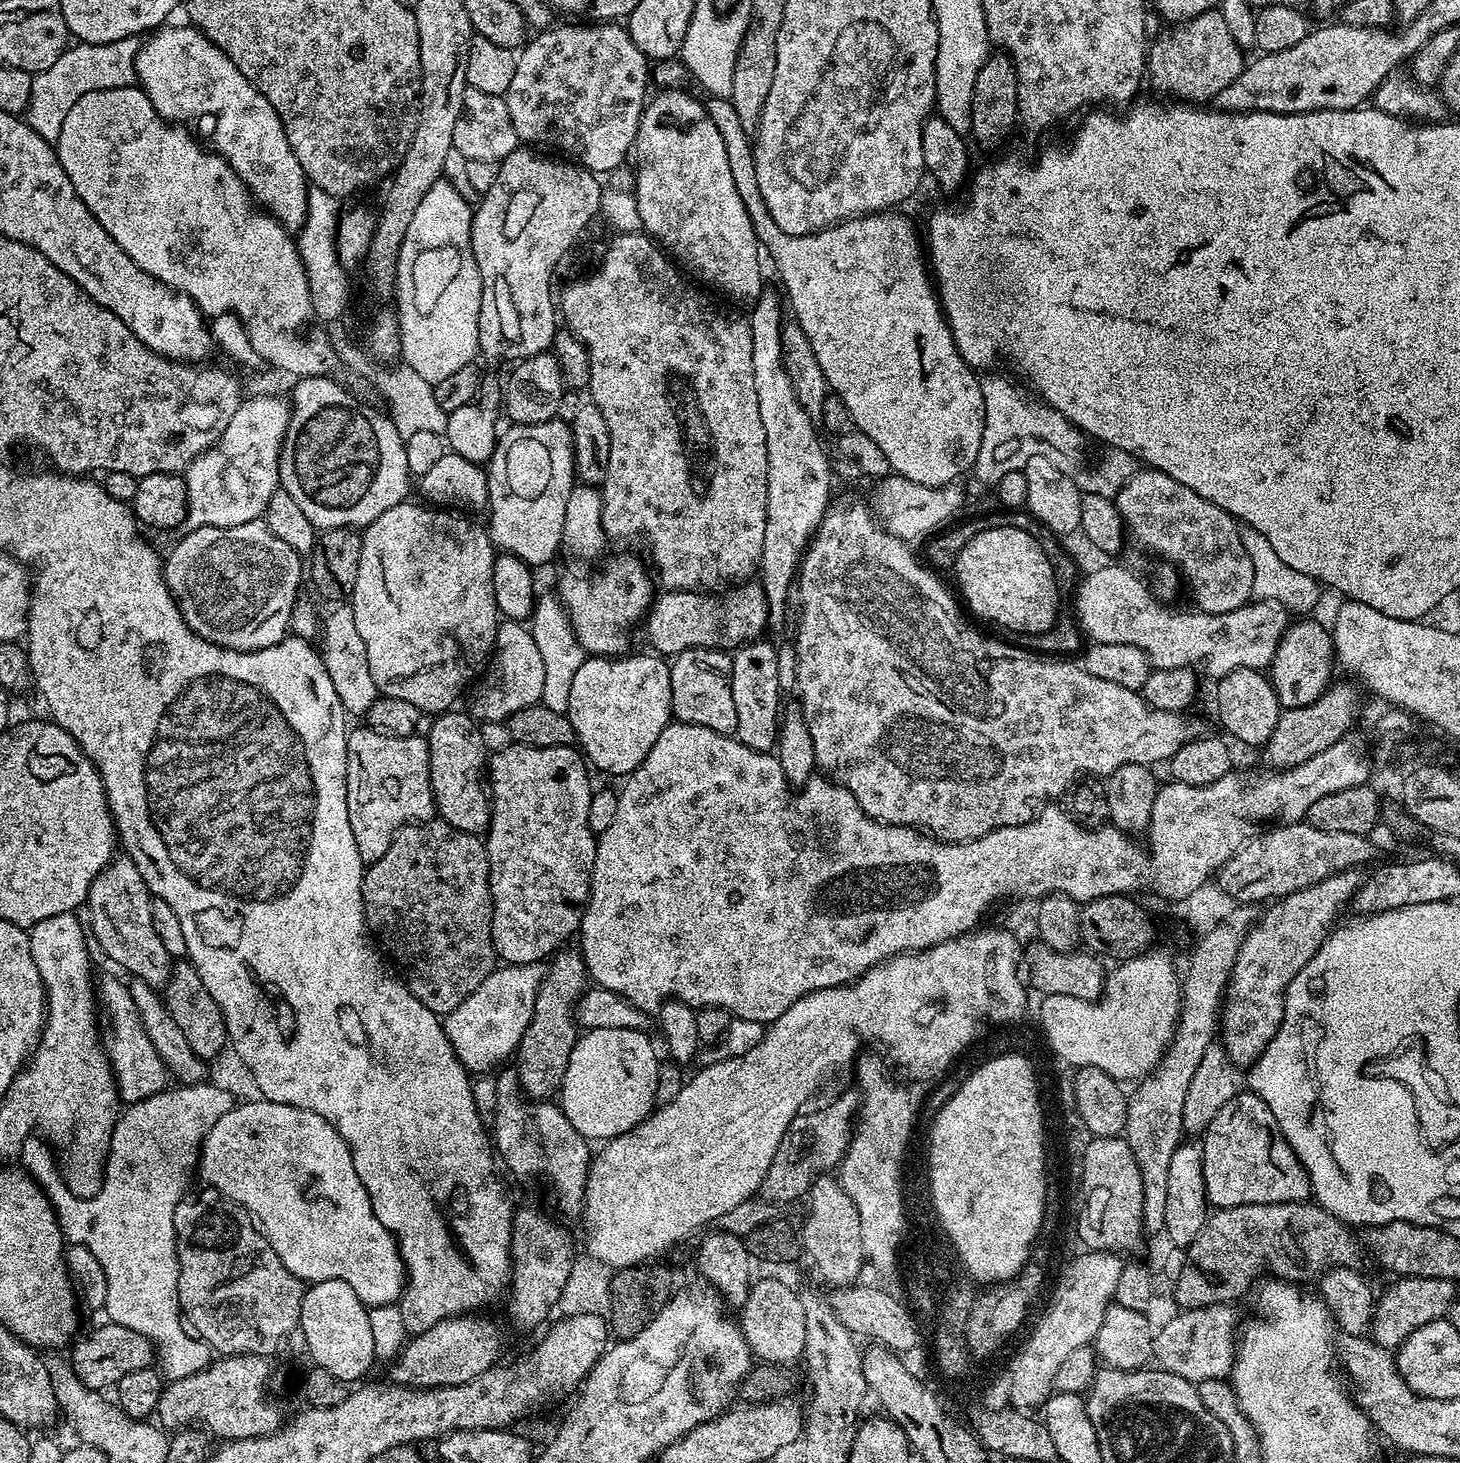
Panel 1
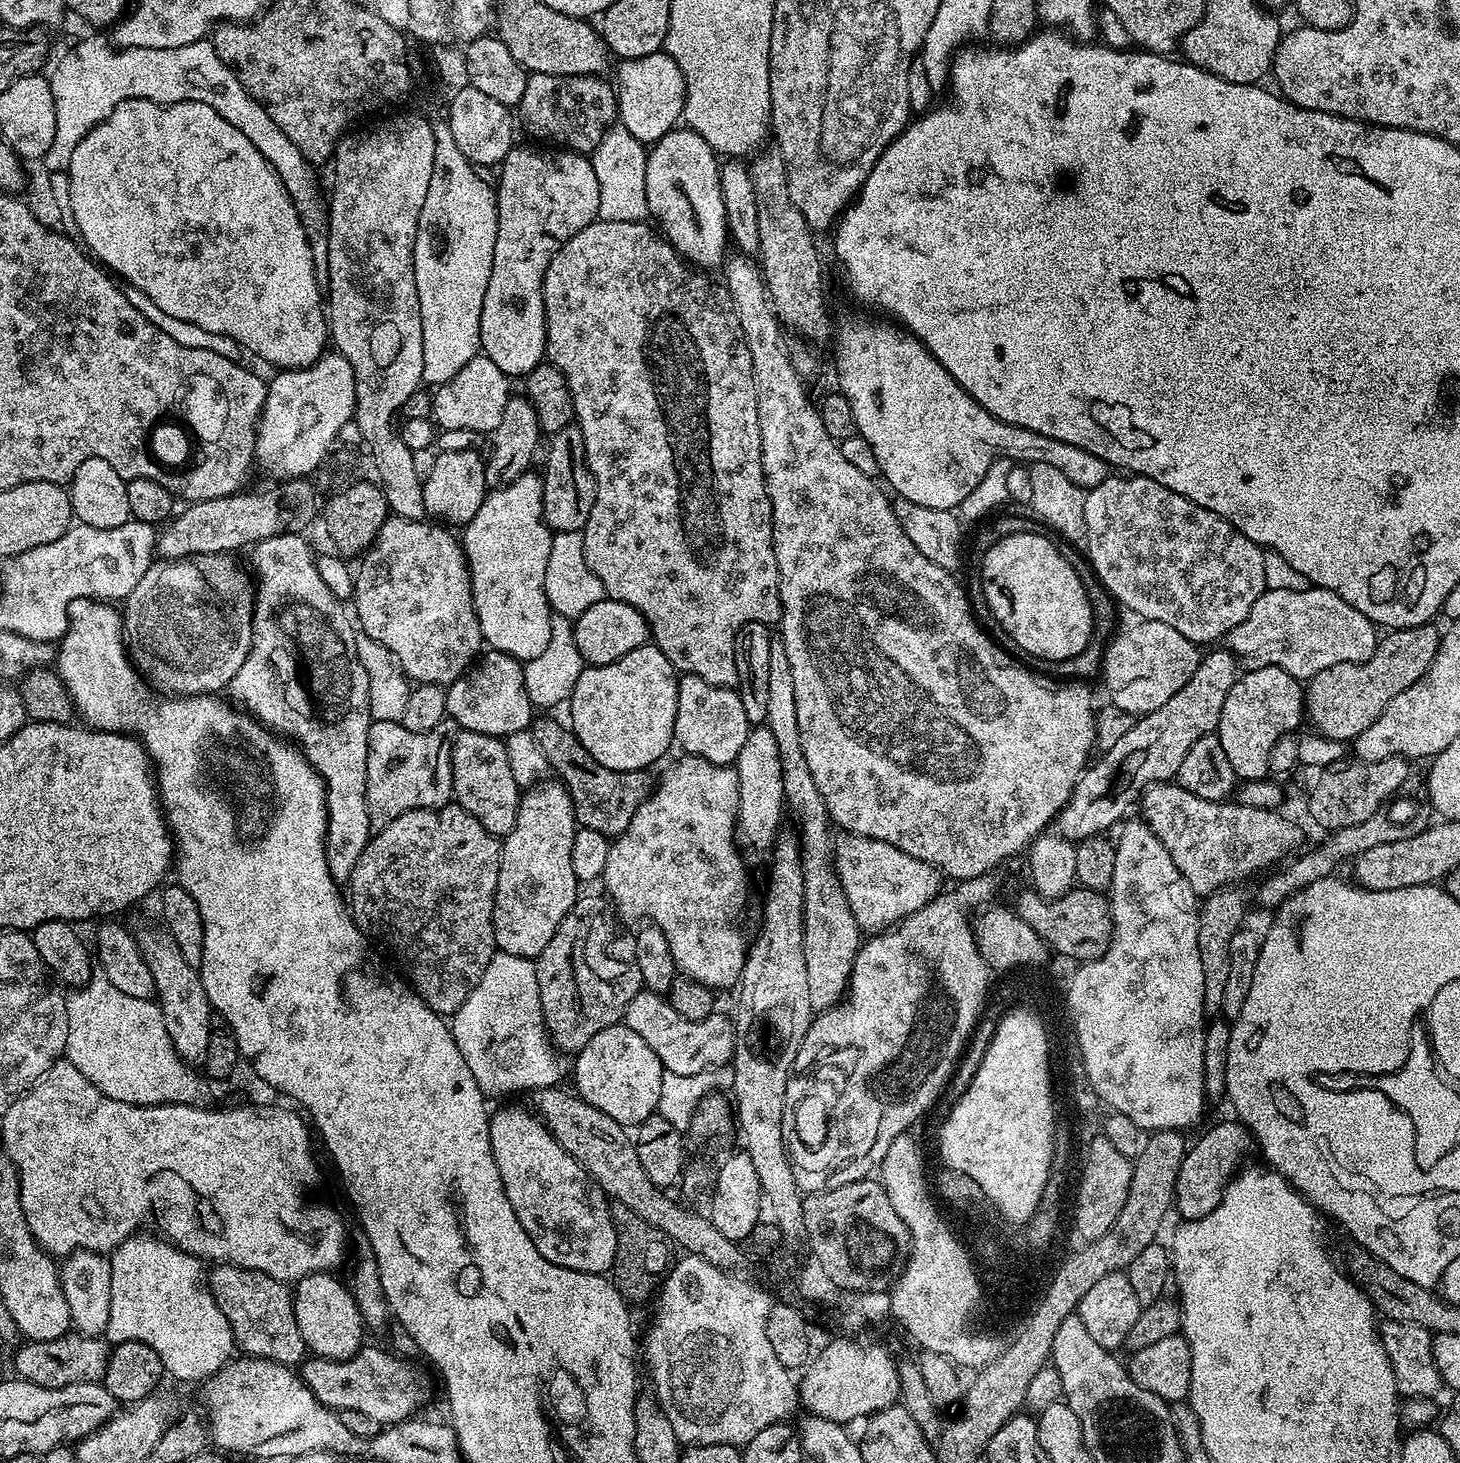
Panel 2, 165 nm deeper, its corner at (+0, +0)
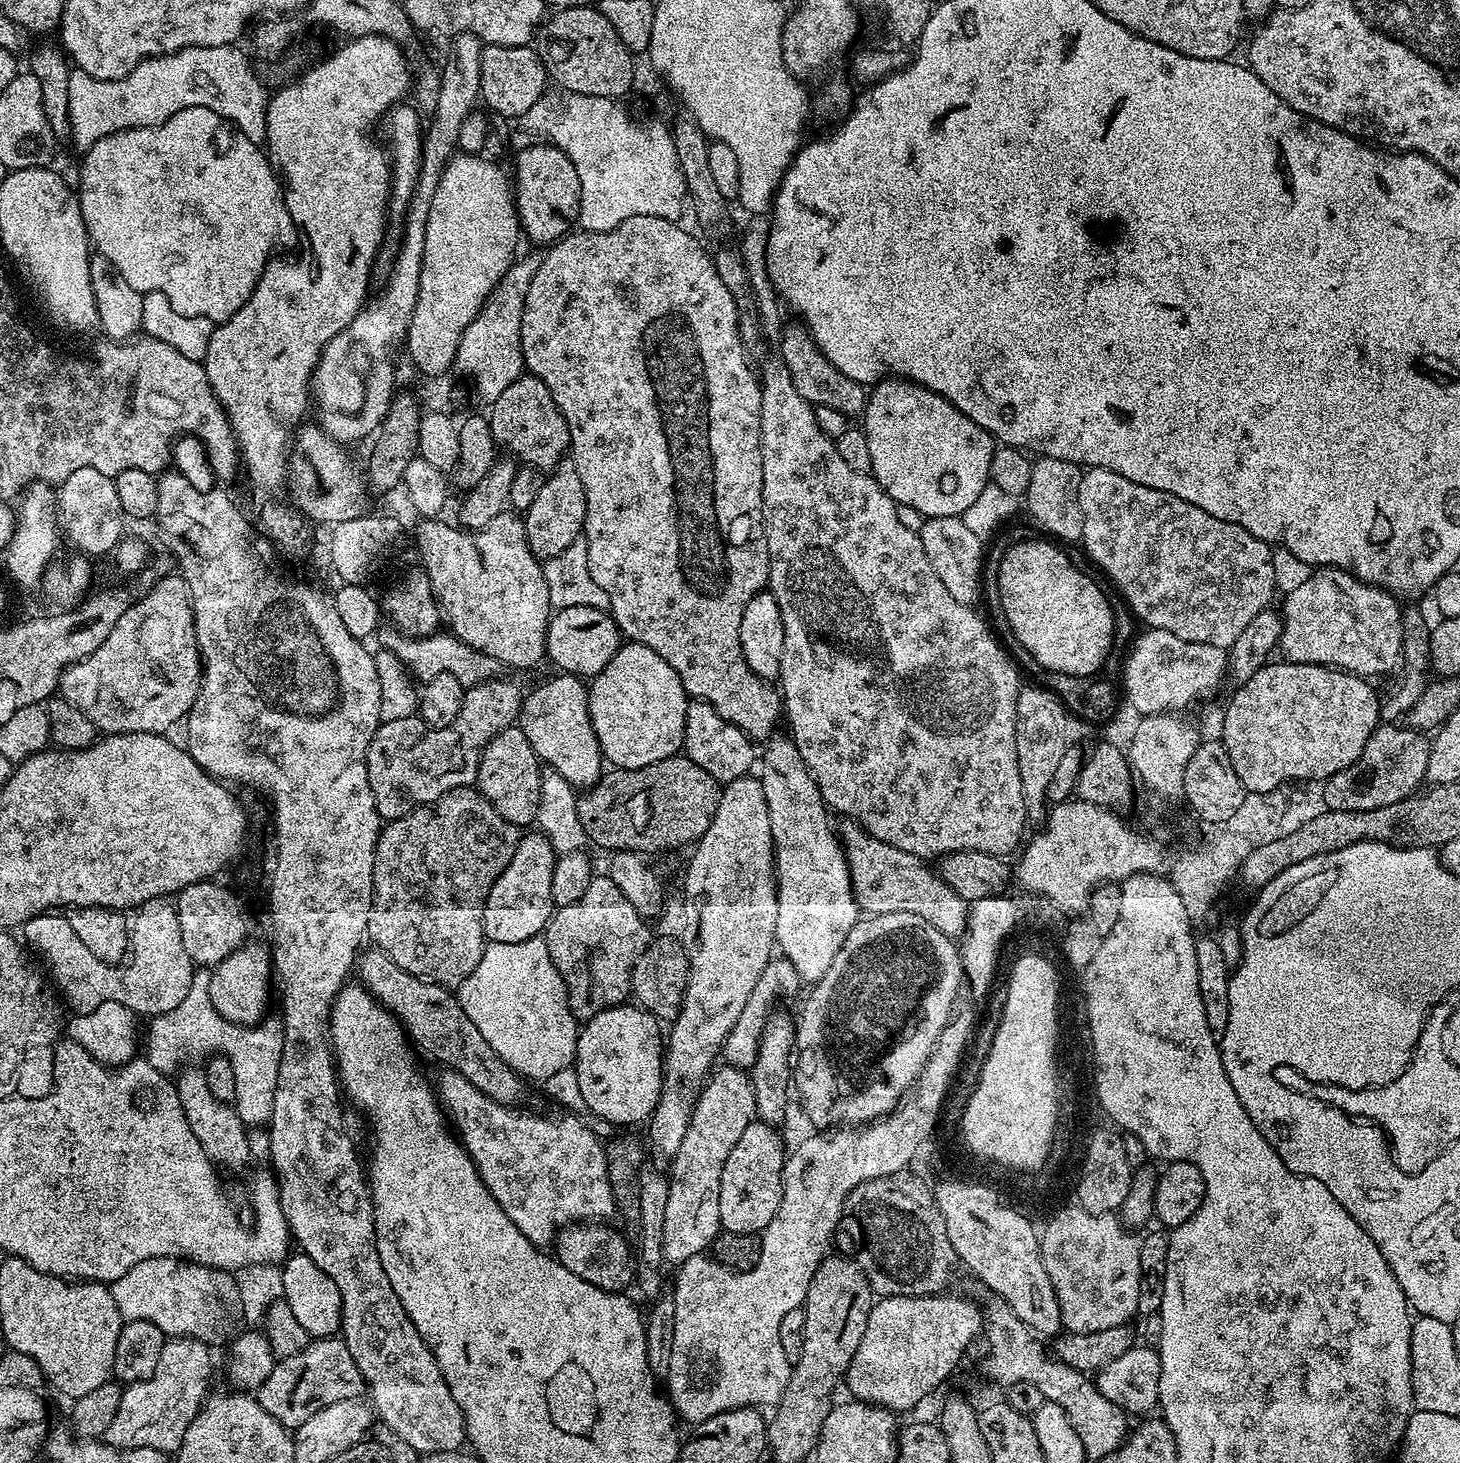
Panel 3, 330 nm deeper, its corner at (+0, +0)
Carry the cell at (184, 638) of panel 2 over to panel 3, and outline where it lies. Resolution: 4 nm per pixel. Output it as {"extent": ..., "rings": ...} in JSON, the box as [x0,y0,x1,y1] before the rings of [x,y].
{"extent":[58,574,202,736],"rings":[[[165,574],[150,591],[145,592],[142,599],[132,604],[130,610],[126,610],[126,614],[122,614],[122,618],[118,618],[118,626],[114,626],[114,630],[110,630],[110,638],[106,638],[106,642],[102,642],[102,646],[98,646],[98,650],[94,650],[94,654],[90,654],[86,659],[72,664],[60,675],[58,692],[63,700],[70,702],[70,706],[78,706],[78,710],[82,710],[82,714],[86,714],[86,718],[90,718],[90,722],[94,722],[94,726],[101,733],[113,736],[118,734],[138,734],[139,732],[164,734],[169,731],[167,728],[174,727],[179,720],[181,723],[187,717],[188,711],[191,710],[192,704],[196,701],[196,695],[200,689],[201,675],[202,661],[200,659],[200,649],[196,647],[196,623],[192,620],[192,605],[188,595],[188,588],[184,585],[183,576]]]}

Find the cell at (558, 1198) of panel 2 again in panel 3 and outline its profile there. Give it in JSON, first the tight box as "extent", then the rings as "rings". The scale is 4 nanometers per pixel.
{"extent":[554,1222,634,1293],"rings":[[[588,1222],[563,1229],[557,1235],[554,1254],[559,1263],[578,1278],[598,1286],[603,1292],[623,1293],[627,1289],[624,1287],[633,1283],[634,1260],[631,1255],[628,1257],[627,1242],[608,1226],[604,1222]]]}

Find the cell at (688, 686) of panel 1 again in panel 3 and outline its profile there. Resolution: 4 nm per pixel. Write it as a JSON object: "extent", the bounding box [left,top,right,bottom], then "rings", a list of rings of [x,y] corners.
{"extent":[683,700,758,785],"rings":[[[692,700],[686,710],[686,726],[684,727],[683,755],[688,756],[698,766],[719,780],[721,785],[734,782],[738,778],[749,775],[758,760],[758,752],[754,749],[754,741],[738,726],[726,722],[714,706],[701,700]]]}

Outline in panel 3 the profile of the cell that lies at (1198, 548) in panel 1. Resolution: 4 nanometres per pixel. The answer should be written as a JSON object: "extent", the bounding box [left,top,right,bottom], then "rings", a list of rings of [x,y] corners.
{"extent":[1078,468,1276,649],"rings":[[[1088,468],[1081,475],[1078,486],[1078,506],[1082,510],[1082,547],[1089,559],[1114,585],[1115,591],[1123,597],[1124,603],[1131,608],[1137,621],[1145,620],[1148,628],[1166,630],[1170,634],[1178,634],[1186,642],[1202,642],[1222,649],[1231,648],[1233,642],[1250,626],[1250,618],[1254,618],[1264,608],[1273,603],[1272,596],[1276,592],[1274,582],[1274,562],[1272,548],[1264,540],[1254,538],[1241,524],[1222,522],[1222,518],[1214,518],[1214,514],[1206,514],[1206,510],[1198,510],[1190,502],[1182,498],[1174,498],[1174,494],[1166,494],[1166,490],[1154,490],[1150,486],[1138,486],[1138,482],[1130,482],[1130,478],[1122,478],[1122,474],[1114,474],[1114,470],[1105,468]]]}

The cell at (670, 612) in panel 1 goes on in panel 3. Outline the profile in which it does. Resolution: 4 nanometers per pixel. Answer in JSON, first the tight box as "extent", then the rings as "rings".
{"extent":[545,606,622,680],"rings":[[[570,606],[557,609],[549,617],[545,655],[561,673],[588,680],[614,658],[621,643],[622,633],[611,612],[593,606]]]}

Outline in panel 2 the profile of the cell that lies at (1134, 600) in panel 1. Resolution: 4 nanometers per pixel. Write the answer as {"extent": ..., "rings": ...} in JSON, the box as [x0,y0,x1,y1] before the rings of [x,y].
{"extent":[1226,586,1377,682],"rings":[[[1315,586],[1306,590],[1270,588],[1250,606],[1250,614],[1228,632],[1226,647],[1241,669],[1278,666],[1286,674],[1307,682],[1322,670],[1338,666],[1338,662],[1366,662],[1376,649],[1376,632],[1377,625],[1362,610],[1354,610],[1350,602],[1330,590]]]}

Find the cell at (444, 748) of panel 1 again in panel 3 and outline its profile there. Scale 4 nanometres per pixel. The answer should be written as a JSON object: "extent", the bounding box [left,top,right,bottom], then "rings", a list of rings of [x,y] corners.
{"extent":[475,726,542,830],"rings":[[[513,726],[502,730],[482,749],[475,787],[492,803],[494,810],[506,818],[506,822],[524,830],[536,823],[541,767],[542,762],[534,754],[526,734]]]}

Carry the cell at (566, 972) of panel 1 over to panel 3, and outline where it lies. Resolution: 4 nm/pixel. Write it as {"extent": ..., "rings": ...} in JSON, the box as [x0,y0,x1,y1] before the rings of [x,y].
{"extent":[542,874,654,1022],"rings":[[[604,874],[597,875],[590,886],[586,886],[586,894],[582,894],[578,902],[553,911],[542,935],[554,966],[558,966],[566,982],[570,1010],[577,1021],[587,1022],[594,1018],[594,1014],[602,1014],[602,1010],[625,1003],[632,996],[632,971],[636,959],[648,949],[654,939],[654,932],[648,929],[648,924],[649,921],[640,916],[638,910],[630,906],[630,902],[626,902],[626,894],[622,894],[622,890],[618,890],[618,886],[614,886],[614,882]]]}

